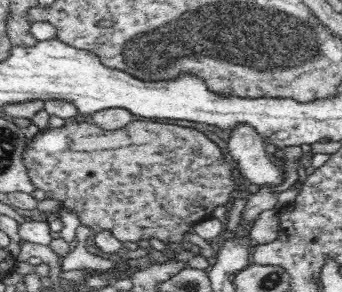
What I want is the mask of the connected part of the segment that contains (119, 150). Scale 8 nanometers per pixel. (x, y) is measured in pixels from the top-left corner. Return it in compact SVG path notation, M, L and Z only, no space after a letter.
M138 118L129 122L126 126L116 130L102 130L93 122L83 121L83 119L71 119L60 128L46 128L40 130L33 138L32 142L24 150L24 165L28 167L31 181L35 188L44 190L48 198L59 201L60 208L68 208L79 216L82 226L90 227L97 234L104 231L110 232L119 242L138 242L138 240L148 240L151 238L161 240L166 244L170 242L181 242L184 235L194 232L195 225L206 218L211 218L212 211L217 206L225 206L234 190L234 174L232 166L224 159L222 151L216 143L212 142L202 132L189 127L182 127L170 123L159 123L151 119Z

